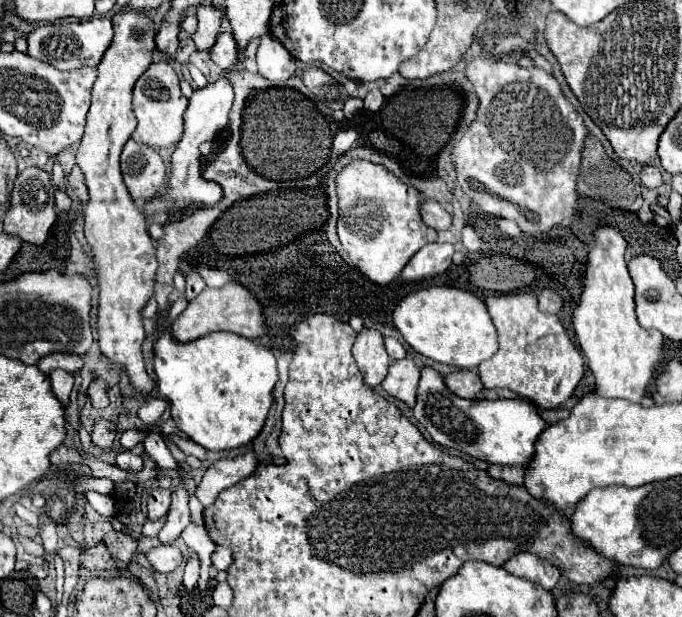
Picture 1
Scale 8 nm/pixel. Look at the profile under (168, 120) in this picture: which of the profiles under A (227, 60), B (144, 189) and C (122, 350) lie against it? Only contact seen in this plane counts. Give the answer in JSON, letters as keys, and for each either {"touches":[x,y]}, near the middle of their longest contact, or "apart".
{"A":"apart","B":{"touches":[143,144]},"C":{"touches":[131,99]}}

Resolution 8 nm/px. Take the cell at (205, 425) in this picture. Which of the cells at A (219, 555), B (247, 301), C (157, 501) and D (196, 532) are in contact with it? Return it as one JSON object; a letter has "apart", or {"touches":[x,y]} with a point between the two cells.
{"A":"apart","B":{"touches":[207,333]},"C":"apart","D":"apart"}

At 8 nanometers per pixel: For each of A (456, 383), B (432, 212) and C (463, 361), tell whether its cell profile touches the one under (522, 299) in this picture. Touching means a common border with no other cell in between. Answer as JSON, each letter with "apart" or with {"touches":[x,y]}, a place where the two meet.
{"A":{"touches":[480,378]},"B":"apart","C":{"touches":[497,341]}}

